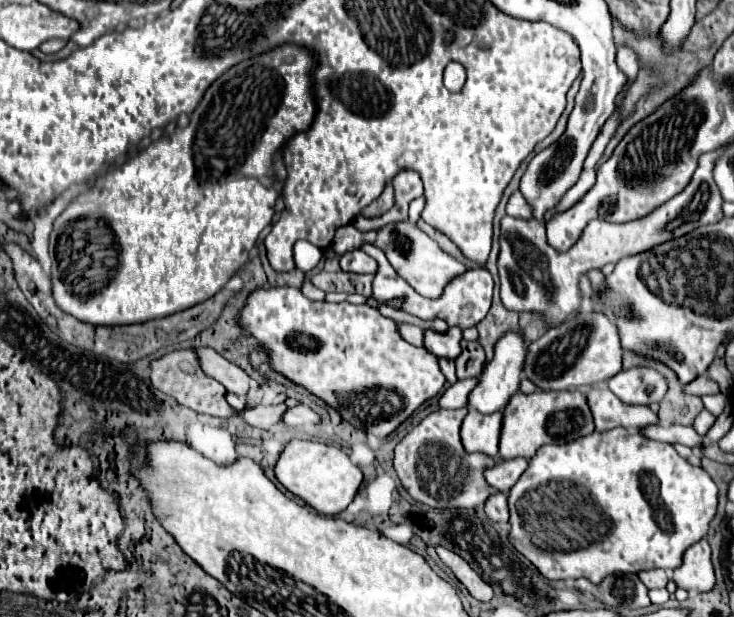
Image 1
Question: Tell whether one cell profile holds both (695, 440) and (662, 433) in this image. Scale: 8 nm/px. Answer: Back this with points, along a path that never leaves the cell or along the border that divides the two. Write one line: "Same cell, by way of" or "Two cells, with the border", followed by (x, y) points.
Same cell, by way of (678, 431)

